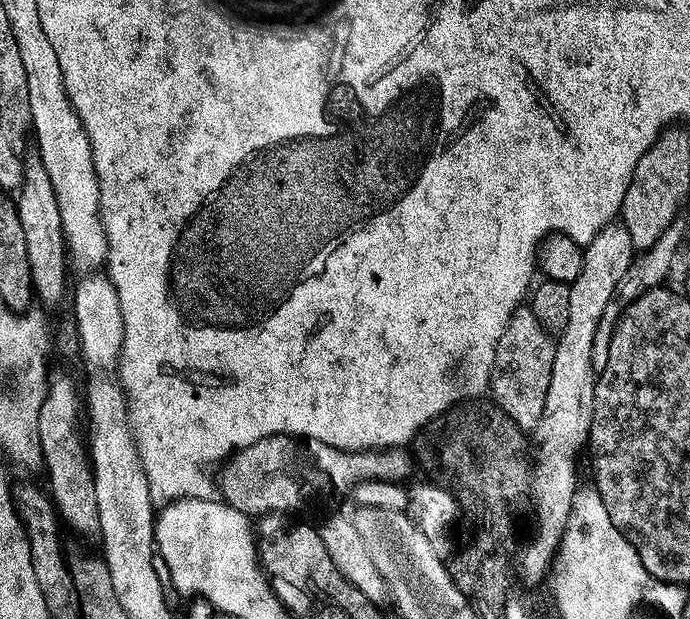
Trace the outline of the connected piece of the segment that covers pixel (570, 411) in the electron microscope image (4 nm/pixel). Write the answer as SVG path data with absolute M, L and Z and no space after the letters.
M613 222L604 229L584 248L584 261L578 278L570 285L570 319L566 322L566 330L559 333L554 350L554 370L550 374L550 390L546 390L546 410L540 419L538 435L542 440L536 448L536 457L533 463L532 478L532 508L536 510L536 534L527 546L518 566L521 577L529 585L538 583L546 574L551 562L553 565L559 546L567 533L574 514L578 496L578 476L576 464L578 454L584 445L589 443L594 418L594 390L596 389L597 365L592 365L592 358L596 351L596 343L600 335L600 323L604 320L604 311L612 300L620 280L629 279L634 265L634 249L630 242L630 234L623 223Z

